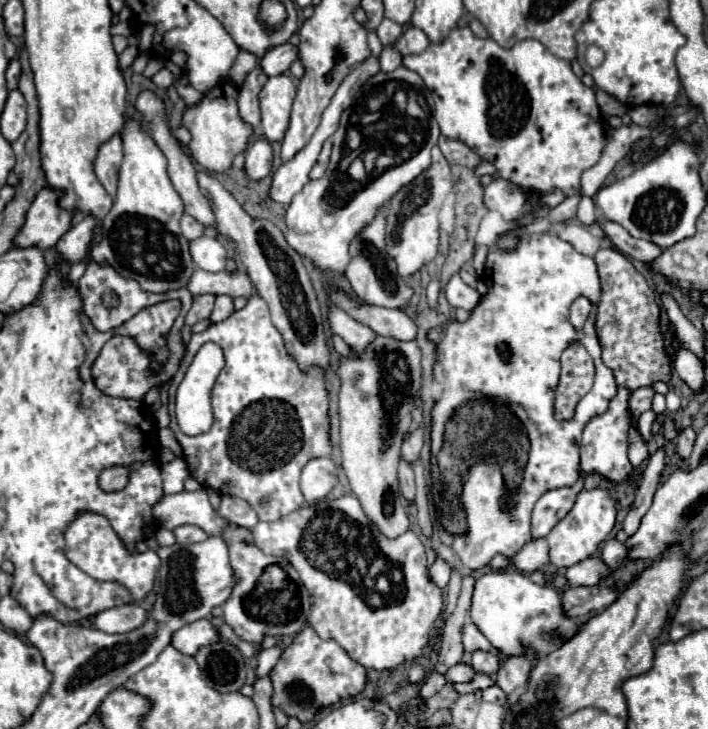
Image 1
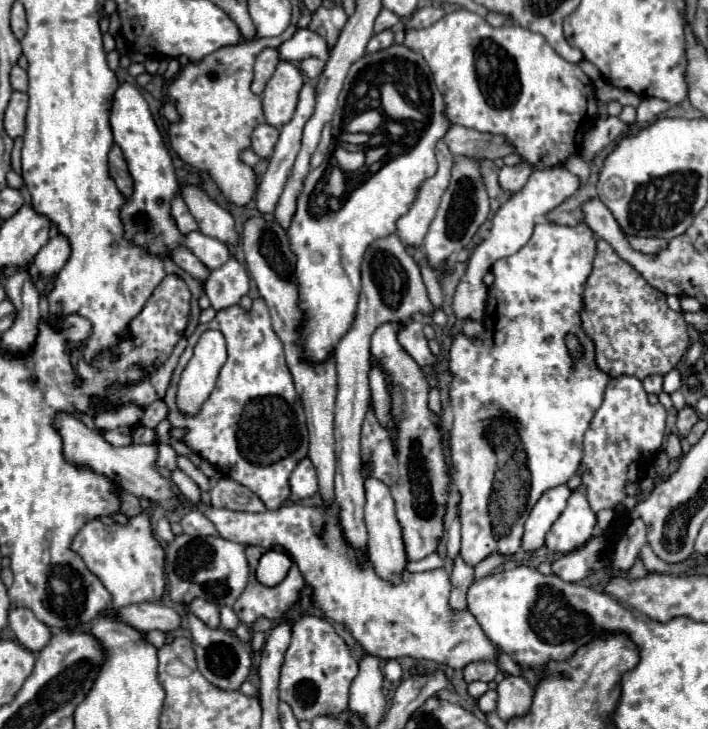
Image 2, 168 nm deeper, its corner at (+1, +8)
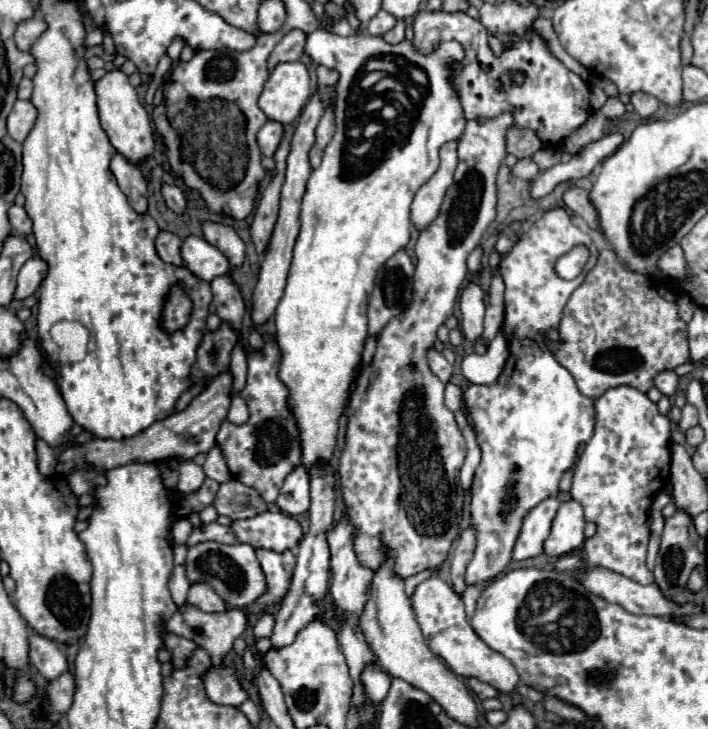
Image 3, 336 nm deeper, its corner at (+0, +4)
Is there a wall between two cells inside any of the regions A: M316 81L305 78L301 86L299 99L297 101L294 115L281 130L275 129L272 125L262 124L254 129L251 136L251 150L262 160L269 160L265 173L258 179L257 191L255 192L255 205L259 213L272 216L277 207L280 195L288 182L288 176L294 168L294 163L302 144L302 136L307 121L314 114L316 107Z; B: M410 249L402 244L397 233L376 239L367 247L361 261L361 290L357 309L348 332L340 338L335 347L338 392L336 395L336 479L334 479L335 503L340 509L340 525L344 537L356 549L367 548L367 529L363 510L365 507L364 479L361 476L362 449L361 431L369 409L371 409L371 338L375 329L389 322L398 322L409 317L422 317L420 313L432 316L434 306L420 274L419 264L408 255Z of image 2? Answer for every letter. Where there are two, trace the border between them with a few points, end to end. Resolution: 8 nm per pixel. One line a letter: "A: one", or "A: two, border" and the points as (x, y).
A: two, border (279, 130), (278, 138), (268, 159)
B: one

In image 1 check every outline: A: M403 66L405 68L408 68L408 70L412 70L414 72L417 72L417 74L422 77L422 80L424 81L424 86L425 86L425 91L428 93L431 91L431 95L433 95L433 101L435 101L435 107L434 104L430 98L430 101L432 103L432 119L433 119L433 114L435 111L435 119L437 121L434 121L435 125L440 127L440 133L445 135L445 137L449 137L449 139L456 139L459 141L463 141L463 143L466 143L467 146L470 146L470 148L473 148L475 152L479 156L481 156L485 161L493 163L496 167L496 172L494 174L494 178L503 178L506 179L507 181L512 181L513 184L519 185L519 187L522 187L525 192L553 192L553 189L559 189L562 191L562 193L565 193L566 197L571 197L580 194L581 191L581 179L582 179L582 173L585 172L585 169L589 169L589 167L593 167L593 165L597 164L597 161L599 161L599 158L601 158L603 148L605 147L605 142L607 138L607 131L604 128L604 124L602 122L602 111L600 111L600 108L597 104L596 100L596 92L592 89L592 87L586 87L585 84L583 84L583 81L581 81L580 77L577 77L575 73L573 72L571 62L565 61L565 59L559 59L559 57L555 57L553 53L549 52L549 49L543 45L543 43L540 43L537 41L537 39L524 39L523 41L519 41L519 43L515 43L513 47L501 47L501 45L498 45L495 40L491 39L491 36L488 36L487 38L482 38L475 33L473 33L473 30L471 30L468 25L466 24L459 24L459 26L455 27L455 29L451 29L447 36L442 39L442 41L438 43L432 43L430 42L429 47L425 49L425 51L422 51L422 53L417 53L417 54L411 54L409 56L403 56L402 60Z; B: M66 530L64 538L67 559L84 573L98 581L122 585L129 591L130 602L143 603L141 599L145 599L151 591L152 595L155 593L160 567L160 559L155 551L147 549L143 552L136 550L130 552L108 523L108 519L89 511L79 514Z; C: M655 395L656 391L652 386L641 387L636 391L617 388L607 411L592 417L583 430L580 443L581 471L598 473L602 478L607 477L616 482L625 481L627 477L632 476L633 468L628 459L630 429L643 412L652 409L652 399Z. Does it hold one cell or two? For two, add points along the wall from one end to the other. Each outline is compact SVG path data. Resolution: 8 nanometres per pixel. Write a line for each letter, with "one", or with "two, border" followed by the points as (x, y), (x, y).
A: one
B: one
C: two, border (632, 391), (628, 398), (628, 407), (635, 420)

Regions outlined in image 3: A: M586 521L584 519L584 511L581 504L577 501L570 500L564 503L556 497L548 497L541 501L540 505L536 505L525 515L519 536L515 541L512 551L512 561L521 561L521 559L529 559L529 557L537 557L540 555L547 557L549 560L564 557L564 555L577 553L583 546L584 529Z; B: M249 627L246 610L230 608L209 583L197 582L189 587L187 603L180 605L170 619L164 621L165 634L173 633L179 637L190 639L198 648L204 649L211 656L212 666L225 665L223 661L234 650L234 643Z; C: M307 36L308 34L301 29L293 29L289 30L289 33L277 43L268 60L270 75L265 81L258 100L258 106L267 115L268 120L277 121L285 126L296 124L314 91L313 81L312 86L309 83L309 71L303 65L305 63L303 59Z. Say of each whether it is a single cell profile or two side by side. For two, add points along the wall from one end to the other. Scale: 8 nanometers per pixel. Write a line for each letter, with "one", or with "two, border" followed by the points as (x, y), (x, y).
A: two, border (562, 502), (556, 509), (550, 523), (549, 532), (542, 542), (544, 554)
B: two, border (187, 603), (194, 604), (209, 612), (219, 612), (228, 608)
C: two, border (302, 60), (279, 62), (270, 70)

